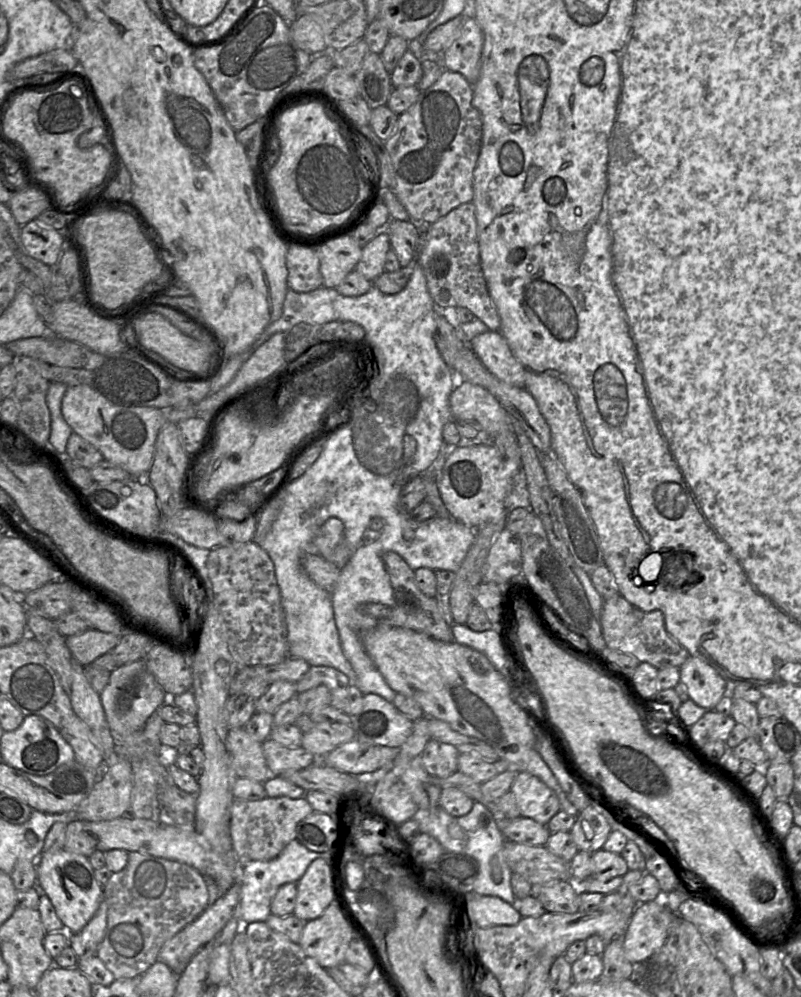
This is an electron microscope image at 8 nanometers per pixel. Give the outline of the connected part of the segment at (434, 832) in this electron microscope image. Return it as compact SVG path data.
M440 805L435 810L418 809L412 817L417 821L422 833L434 837L445 849L445 852L463 853L465 842L457 843L449 834L448 826L454 821Z

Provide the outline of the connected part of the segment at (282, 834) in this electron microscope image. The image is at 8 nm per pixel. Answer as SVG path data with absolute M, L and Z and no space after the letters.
M266 797L257 801L234 799L231 807L230 837L242 867L249 861L276 858L288 843L296 839L298 823L313 811L305 797Z

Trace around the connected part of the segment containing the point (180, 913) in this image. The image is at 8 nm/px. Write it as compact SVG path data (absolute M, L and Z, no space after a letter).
M129 852L127 865L112 874L104 886L108 905L107 926L96 954L115 979L133 978L143 974L157 961L163 944L194 922L208 907L208 889L204 876L195 868L178 861L140 852Z

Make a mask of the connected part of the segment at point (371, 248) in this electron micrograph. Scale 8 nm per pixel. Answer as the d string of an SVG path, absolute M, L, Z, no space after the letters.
M378 233L362 247L362 255L355 270L373 283L376 278L385 272L384 264L390 249L389 235L387 233Z

